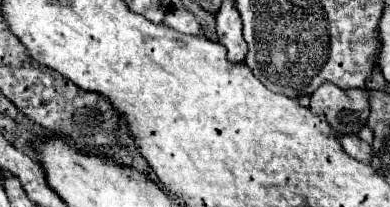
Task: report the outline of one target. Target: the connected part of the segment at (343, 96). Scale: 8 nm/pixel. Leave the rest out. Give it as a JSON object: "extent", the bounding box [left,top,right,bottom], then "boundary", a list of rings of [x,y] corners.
{"extent":[311,83,369,135],"boundary":[[[323,83],[311,95],[311,111],[323,113],[337,135],[359,133],[369,117],[367,93],[361,89],[339,89]]]}

